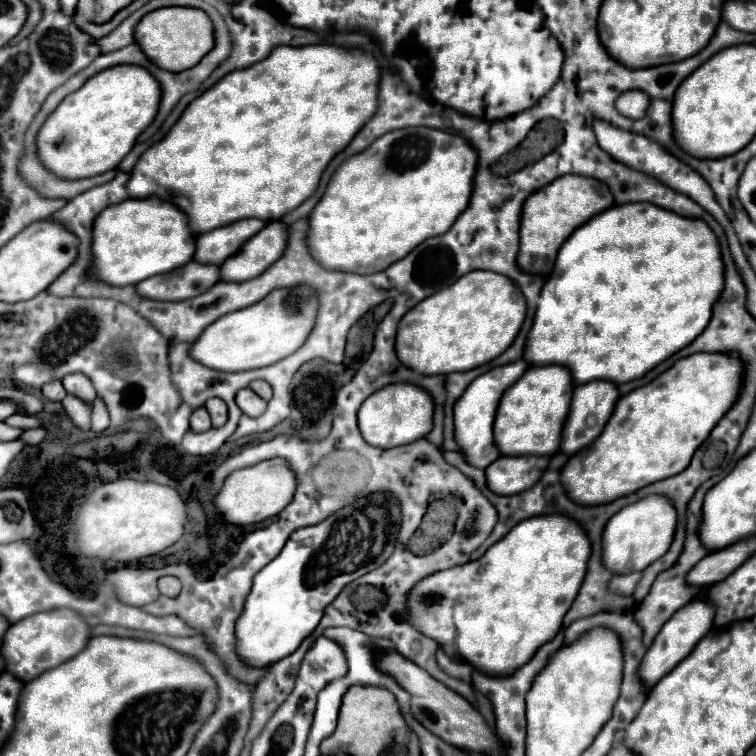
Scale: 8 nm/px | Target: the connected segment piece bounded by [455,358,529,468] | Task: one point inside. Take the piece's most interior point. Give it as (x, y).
(475, 411)

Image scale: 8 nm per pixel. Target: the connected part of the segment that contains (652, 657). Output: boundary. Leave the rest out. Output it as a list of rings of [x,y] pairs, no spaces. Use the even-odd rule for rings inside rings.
[[[705,596],[691,600],[689,604],[685,604],[685,608],[679,608],[661,628],[661,632],[657,634],[657,638],[653,640],[651,648],[647,650],[641,662],[639,678],[645,682],[645,688],[653,688],[665,674],[669,674],[711,628],[713,628],[713,604],[705,604]]]

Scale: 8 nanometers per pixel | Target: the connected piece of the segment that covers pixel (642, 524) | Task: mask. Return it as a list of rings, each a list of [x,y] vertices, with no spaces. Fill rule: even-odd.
[[[645,496],[633,504],[627,504],[605,526],[603,564],[615,574],[645,570],[651,562],[655,562],[669,550],[675,536],[675,528],[677,528],[677,510],[673,508],[673,504],[669,504],[669,500],[665,500],[665,496]]]

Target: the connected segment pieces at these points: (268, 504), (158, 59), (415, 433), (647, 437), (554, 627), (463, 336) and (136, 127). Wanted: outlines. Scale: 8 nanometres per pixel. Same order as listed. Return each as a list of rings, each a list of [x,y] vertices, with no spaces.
[[[271,458],[255,466],[233,472],[219,490],[215,498],[215,506],[227,522],[249,526],[277,516],[293,500],[295,488],[297,488],[297,480],[293,476],[293,470],[289,468],[289,462],[281,458]]]
[[[169,6],[149,12],[135,28],[135,40],[147,58],[163,70],[181,72],[201,62],[201,58],[215,46],[215,28],[211,18],[199,8]]]
[[[389,384],[373,392],[359,408],[359,430],[371,446],[395,448],[425,438],[433,428],[435,400],[425,388],[415,384]]]
[[[699,352],[677,360],[653,382],[621,396],[601,436],[591,446],[571,456],[567,466],[561,470],[561,480],[565,484],[567,494],[573,496],[577,504],[607,504],[635,492],[637,488],[643,488],[647,484],[675,476],[677,472],[685,470],[691,462],[693,452],[705,442],[705,438],[721,420],[721,416],[725,416],[725,412],[735,404],[741,392],[741,380],[745,378],[743,370],[745,368],[741,368],[741,360],[737,360],[737,356]]]
[[[535,516],[533,520],[523,520],[513,532],[493,544],[483,558],[421,580],[409,594],[409,622],[425,636],[437,640],[447,654],[475,664],[485,674],[509,676],[561,630],[563,616],[583,584],[589,556],[589,536],[585,536],[577,520],[569,520],[567,516]]]
[[[473,270],[453,286],[425,298],[407,312],[397,332],[399,360],[421,374],[451,374],[473,370],[505,352],[519,334],[527,314],[527,300],[507,276]]]
[[[117,64],[91,76],[47,118],[37,136],[41,162],[57,176],[79,180],[115,170],[137,136],[155,120],[161,102],[157,78],[141,66]]]

